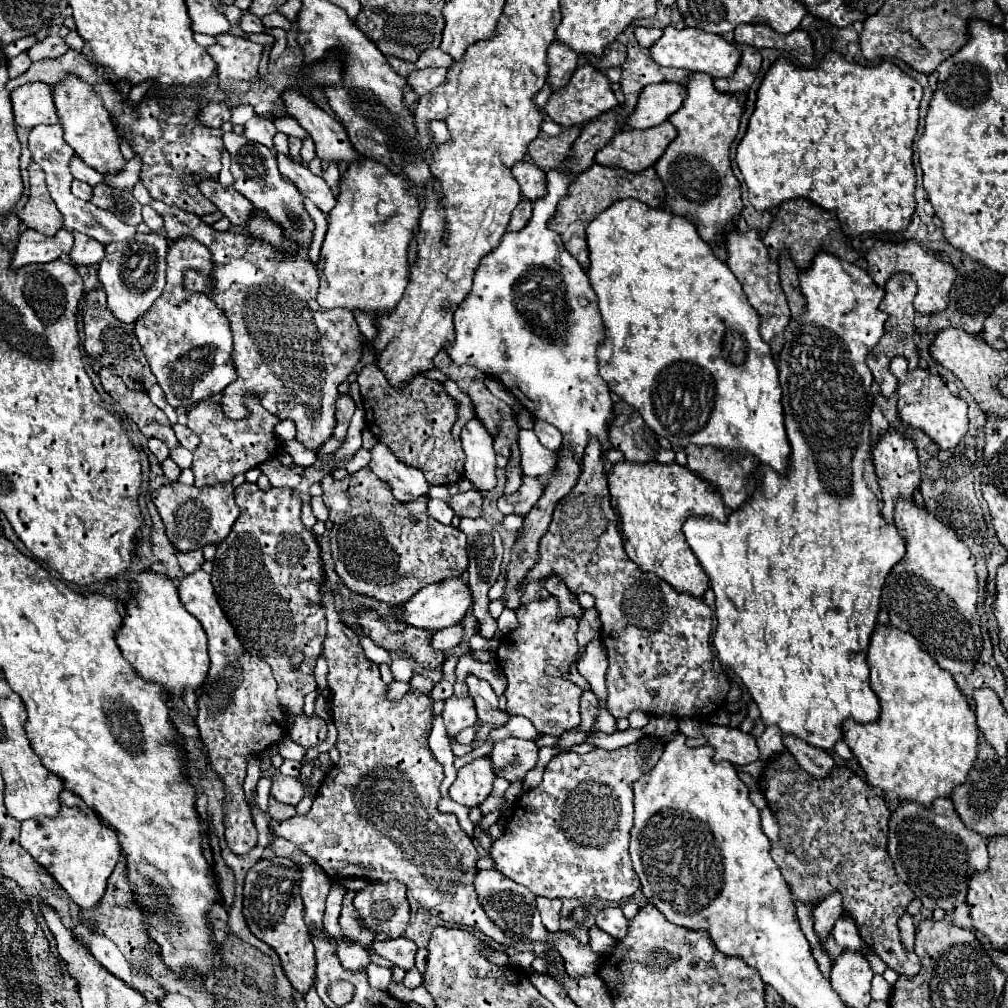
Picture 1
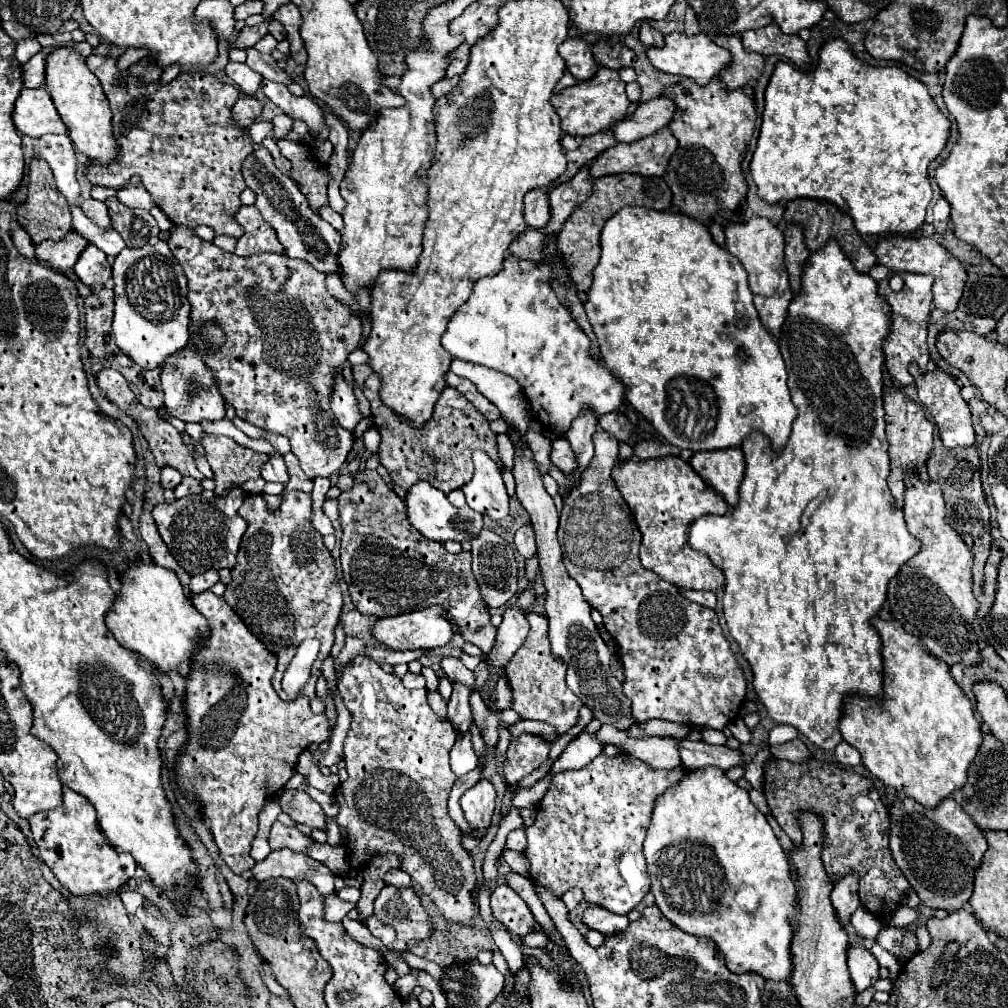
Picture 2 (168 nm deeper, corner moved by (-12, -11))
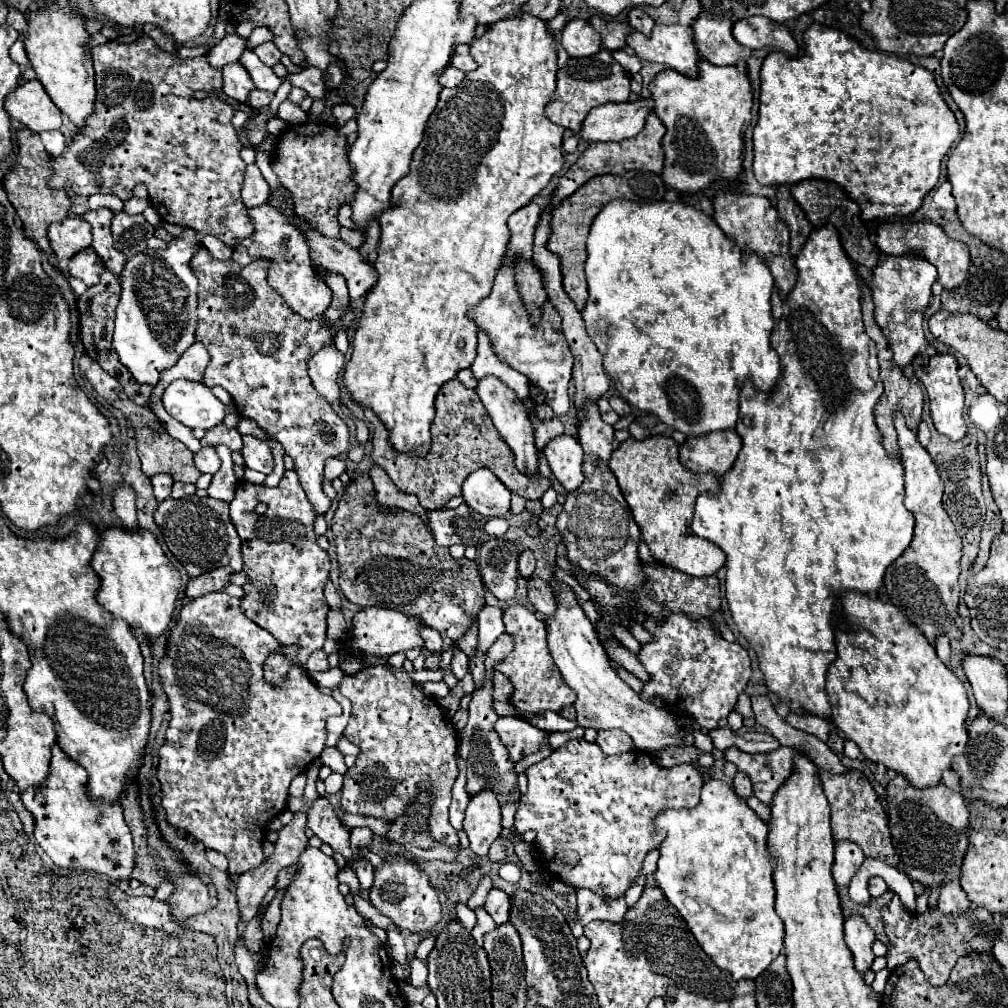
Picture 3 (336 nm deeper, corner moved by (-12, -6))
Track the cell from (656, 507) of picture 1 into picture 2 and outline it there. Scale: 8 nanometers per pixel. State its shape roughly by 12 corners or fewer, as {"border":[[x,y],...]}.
{"border":[[680,456],[622,460],[612,478],[642,532],[642,566],[686,590],[724,574],[690,524],[728,504]]}

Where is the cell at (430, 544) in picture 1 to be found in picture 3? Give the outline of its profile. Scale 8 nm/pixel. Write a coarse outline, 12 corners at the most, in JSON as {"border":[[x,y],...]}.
{"border":[[346,487],[332,533],[358,607],[454,643],[486,601],[476,561],[416,513]]}

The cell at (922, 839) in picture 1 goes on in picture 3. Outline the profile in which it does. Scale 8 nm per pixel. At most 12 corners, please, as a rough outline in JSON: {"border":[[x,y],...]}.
{"border":[[946,785],[886,789],[892,843],[924,887],[960,879],[970,813]]}

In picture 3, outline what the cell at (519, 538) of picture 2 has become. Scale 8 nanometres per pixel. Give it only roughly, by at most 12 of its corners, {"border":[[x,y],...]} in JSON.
{"border":[[524,549],[518,561],[520,575],[530,577],[534,571],[534,553]]}

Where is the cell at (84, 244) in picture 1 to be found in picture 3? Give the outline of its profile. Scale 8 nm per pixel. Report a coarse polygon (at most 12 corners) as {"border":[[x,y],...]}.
{"border":[[90,247],[78,251],[68,271],[88,287],[96,285],[104,263]]}

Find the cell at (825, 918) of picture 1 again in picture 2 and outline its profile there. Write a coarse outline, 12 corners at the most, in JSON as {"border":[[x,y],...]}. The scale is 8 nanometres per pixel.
{"border":[[858,876],[836,880],[832,904],[840,922],[848,922],[860,906]]}

